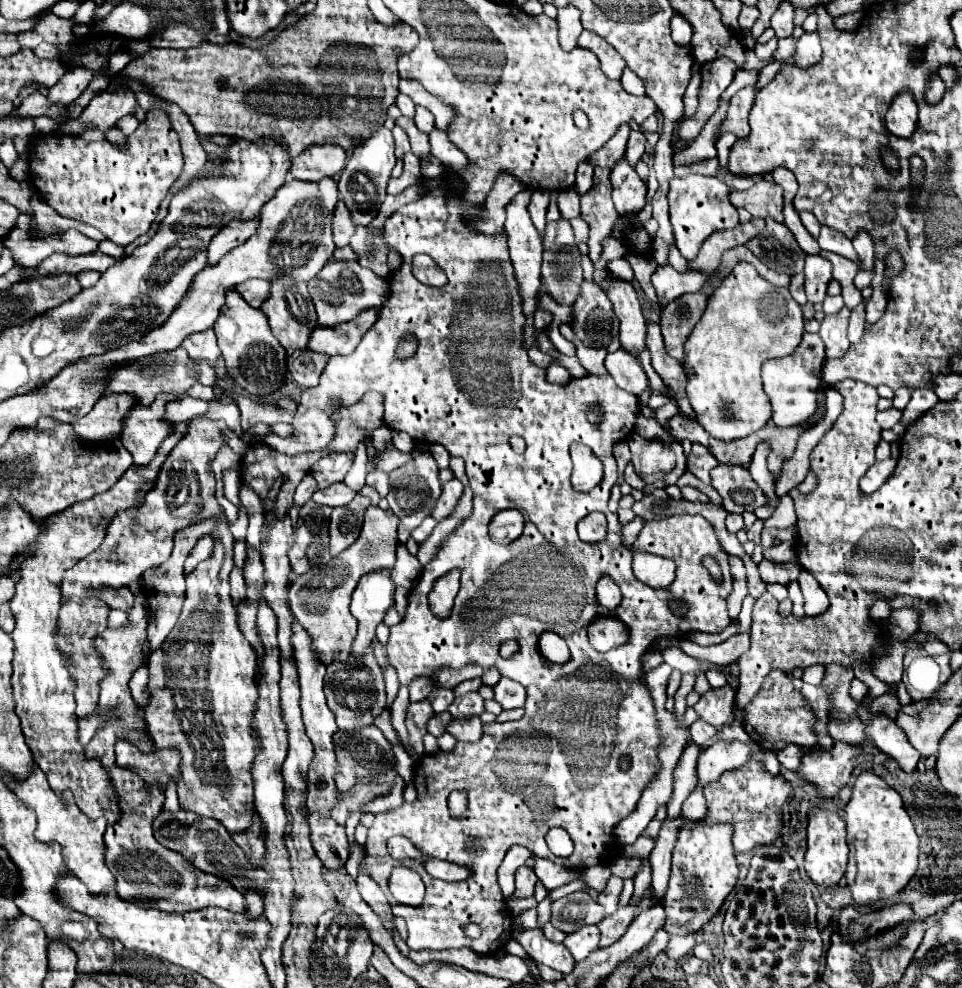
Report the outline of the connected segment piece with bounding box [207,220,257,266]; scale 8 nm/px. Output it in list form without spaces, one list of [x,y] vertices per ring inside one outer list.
[[[257,220],[251,222],[229,222],[225,224],[225,228],[221,228],[217,232],[217,236],[211,240],[207,252],[209,252],[209,266],[215,266],[229,250],[233,250],[235,246],[243,244],[257,228]]]

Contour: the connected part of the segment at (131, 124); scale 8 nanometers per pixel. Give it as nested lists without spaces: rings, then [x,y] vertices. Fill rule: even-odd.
[[[127,115],[119,119],[116,124],[126,135],[132,134],[139,126],[139,121],[132,115]]]

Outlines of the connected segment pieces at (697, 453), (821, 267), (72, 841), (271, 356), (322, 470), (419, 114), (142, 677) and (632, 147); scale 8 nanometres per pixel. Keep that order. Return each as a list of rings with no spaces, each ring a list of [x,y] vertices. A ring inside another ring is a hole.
[[[693,444],[689,456],[687,456],[687,470],[703,480],[705,484],[711,484],[711,478],[709,478],[709,472],[717,466],[717,460],[713,460],[713,456],[709,456],[709,450],[701,444]]]
[[[807,256],[805,260],[805,288],[819,288],[819,291],[805,291],[812,304],[822,303],[827,296],[831,282],[831,264],[821,256]]]
[[[35,766],[25,780],[15,780],[13,776],[9,776],[9,772],[1,770],[1,780],[5,782],[7,788],[11,788],[21,800],[25,800],[25,804],[29,804],[37,812],[37,818],[39,818],[37,830],[35,830],[37,840],[61,844],[67,868],[83,884],[87,884],[91,892],[99,892],[99,890],[105,890],[105,888],[115,888],[113,874],[109,872],[109,868],[105,864],[105,844],[103,844],[103,832],[107,828],[107,820],[105,818],[89,820],[85,814],[81,814],[79,808],[73,802],[71,792],[63,792],[63,796],[67,800],[67,804],[65,804],[51,790],[51,786],[47,784],[47,776],[39,770],[39,766]]]
[[[229,288],[225,292],[225,304],[219,312],[219,318],[213,326],[219,348],[225,360],[225,366],[229,370],[229,376],[241,384],[249,394],[265,396],[275,392],[283,380],[285,380],[285,350],[277,342],[277,338],[271,334],[271,328],[267,324],[267,316],[261,310],[251,308],[241,294],[235,288]]]
[[[331,452],[331,454],[323,456],[317,464],[313,464],[311,476],[315,478],[319,490],[325,490],[331,484],[343,482],[351,464],[353,464],[353,454],[351,452]]]
[[[417,108],[417,112],[415,112],[415,124],[417,124],[417,128],[421,130],[421,132],[431,132],[433,128],[435,128],[435,122],[433,122],[433,114],[429,112],[429,110],[425,110],[425,108]]]
[[[141,666],[135,676],[131,678],[129,682],[129,688],[131,688],[131,694],[135,698],[135,702],[139,706],[145,706],[149,702],[149,692],[147,692],[147,682],[149,682],[149,674],[147,674],[147,666]]]
[[[631,132],[629,136],[629,142],[627,142],[627,154],[625,154],[625,160],[635,168],[635,164],[641,160],[641,156],[645,154],[645,136],[641,132]]]

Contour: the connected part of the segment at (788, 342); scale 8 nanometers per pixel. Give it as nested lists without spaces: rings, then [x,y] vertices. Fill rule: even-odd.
[[[739,262],[721,282],[721,286],[709,296],[699,324],[693,328],[685,342],[683,366],[687,374],[687,398],[695,410],[695,420],[705,428],[709,436],[731,442],[761,430],[771,420],[771,404],[761,384],[761,366],[769,358],[793,354],[801,342],[801,336],[803,312],[793,296],[789,296],[789,290],[769,284],[749,262]]]

